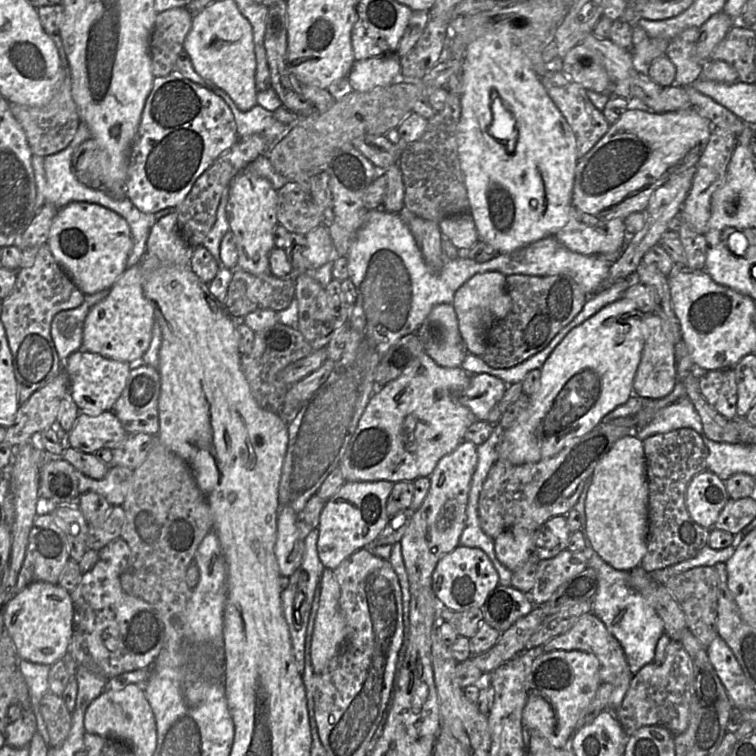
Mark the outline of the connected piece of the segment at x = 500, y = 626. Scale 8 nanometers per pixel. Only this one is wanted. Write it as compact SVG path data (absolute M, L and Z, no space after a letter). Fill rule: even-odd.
M498 585L482 606L484 621L500 633L510 628L519 618L537 606L530 600L529 593L510 586Z

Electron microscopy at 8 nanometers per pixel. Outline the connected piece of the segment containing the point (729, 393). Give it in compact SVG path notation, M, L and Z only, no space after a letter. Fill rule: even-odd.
M733 368L710 370L699 378L700 391L719 414L730 420L737 415L737 383Z

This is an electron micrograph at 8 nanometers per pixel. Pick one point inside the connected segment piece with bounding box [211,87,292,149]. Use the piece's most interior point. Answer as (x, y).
(257, 120)

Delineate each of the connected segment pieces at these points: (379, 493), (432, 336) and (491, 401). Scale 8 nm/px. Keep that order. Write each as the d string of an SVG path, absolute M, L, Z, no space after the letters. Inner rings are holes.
M348 481L325 502L318 525L319 537L317 552L325 568L334 570L341 562L356 551L369 546L388 523L387 499L391 493L392 482Z
M453 304L436 305L426 319L424 350L438 365L461 367L468 352Z
M481 373L471 375L470 384L458 400L469 408L477 420L487 421L493 407L501 400L507 384L501 379Z

